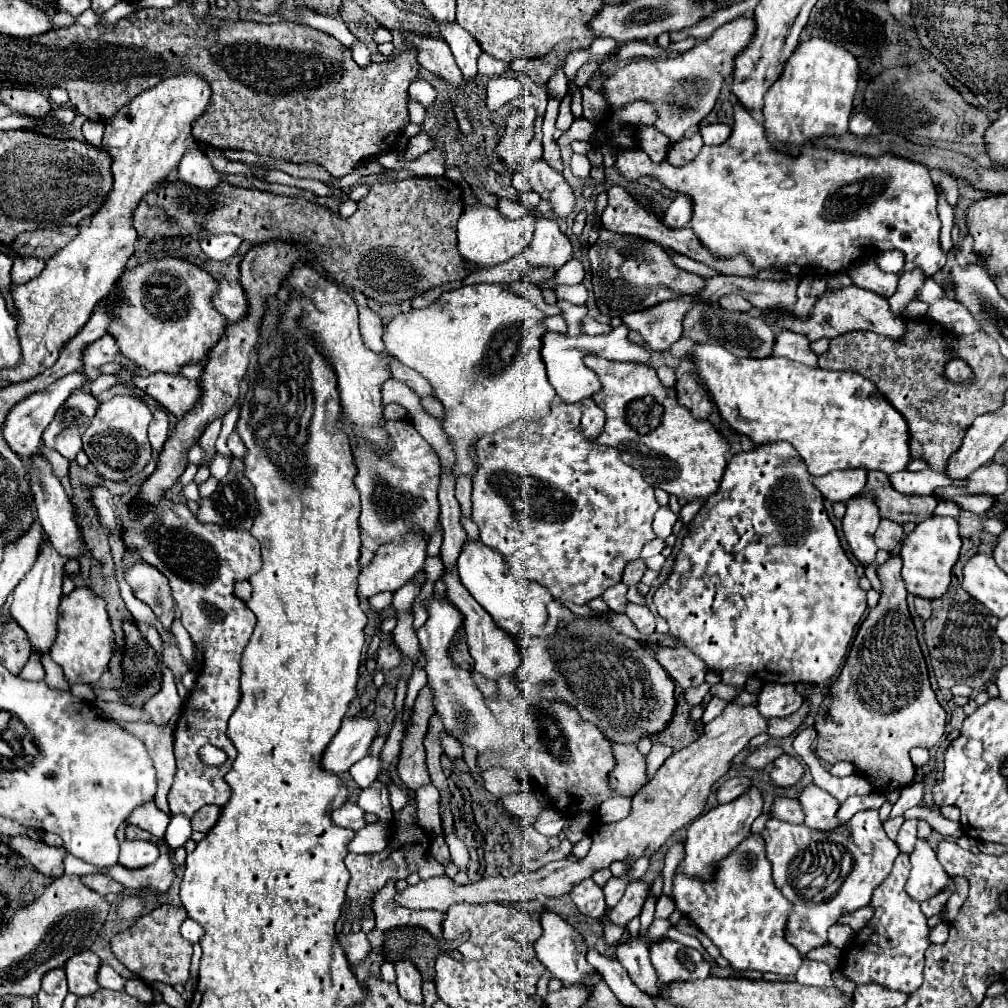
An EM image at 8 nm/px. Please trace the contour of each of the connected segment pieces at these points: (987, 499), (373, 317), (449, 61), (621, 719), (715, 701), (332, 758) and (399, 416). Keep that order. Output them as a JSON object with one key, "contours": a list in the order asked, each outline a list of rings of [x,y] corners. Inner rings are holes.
{"contours":[[[[978,495],[978,497],[954,497],[952,501],[956,501],[962,509],[976,511],[976,513],[984,513],[994,503],[994,499],[996,497],[992,497],[992,495]]],[[[366,304],[359,305],[358,310],[359,329],[365,346],[376,353],[386,351],[382,341],[384,325],[381,322],[381,318],[371,311]]],[[[406,33],[404,39],[412,41],[418,47],[418,61],[424,69],[432,71],[434,75],[444,79],[454,89],[464,87],[462,73],[452,57],[448,43],[444,43],[442,39],[430,39],[430,37],[422,37],[416,33]]],[[[576,617],[572,623],[560,623],[560,637],[558,639],[520,639],[522,647],[522,665],[518,667],[520,687],[528,691],[530,685],[540,685],[544,681],[554,681],[554,689],[544,689],[542,695],[546,699],[564,699],[568,705],[580,711],[584,721],[594,723],[600,727],[606,739],[618,743],[638,743],[642,735],[654,735],[666,727],[672,719],[676,701],[674,701],[674,681],[668,677],[664,667],[638,645],[636,639],[616,633],[610,629],[604,619],[582,619]]],[[[712,697],[712,699],[708,701],[708,705],[706,705],[706,709],[704,709],[704,717],[702,717],[702,721],[704,721],[704,723],[714,721],[714,717],[718,717],[718,715],[724,711],[724,707],[726,707],[726,701],[724,701],[724,699],[720,699],[720,697]]],[[[346,717],[340,731],[334,735],[322,755],[322,767],[332,773],[348,771],[356,761],[368,755],[372,741],[378,735],[378,721],[368,717]]],[[[390,404],[384,407],[383,416],[385,419],[402,420],[406,418],[406,409],[398,404]]]]}

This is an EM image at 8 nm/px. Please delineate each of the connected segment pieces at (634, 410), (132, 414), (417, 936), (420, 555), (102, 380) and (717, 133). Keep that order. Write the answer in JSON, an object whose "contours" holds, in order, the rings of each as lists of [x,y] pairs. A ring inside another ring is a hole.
{"contours":[[[[592,355],[584,357],[584,363],[592,371],[596,371],[602,381],[602,391],[592,397],[596,405],[606,413],[606,431],[602,431],[602,435],[598,437],[600,445],[618,449],[624,461],[636,467],[648,483],[668,491],[670,495],[682,497],[686,501],[696,501],[708,499],[718,491],[728,465],[726,453],[730,451],[730,443],[708,419],[696,419],[688,407],[682,407],[676,399],[674,389],[664,387],[656,371],[644,363],[618,363]]],[[[116,395],[110,401],[98,405],[90,427],[82,435],[82,443],[84,453],[88,455],[90,463],[96,467],[100,477],[112,481],[126,481],[148,465],[152,457],[152,447],[146,435],[150,421],[152,411],[148,409],[148,405],[130,395]]],[[[396,927],[384,931],[384,953],[388,961],[410,959],[416,963],[424,981],[434,979],[434,963],[440,955],[438,941],[422,927]]],[[[408,535],[408,539],[404,539],[402,545],[396,543],[388,543],[384,547],[378,547],[374,559],[370,561],[368,567],[364,567],[358,575],[358,597],[370,599],[372,595],[380,593],[380,591],[398,591],[404,583],[408,583],[416,571],[424,569],[424,561],[426,561],[426,543],[424,539],[412,539],[412,535]]],[[[99,375],[96,380],[89,384],[90,392],[98,398],[101,392],[108,390],[114,385],[120,383],[120,379],[116,375]]],[[[712,123],[700,129],[700,135],[704,137],[706,145],[720,145],[730,137],[730,133],[732,133],[732,127],[724,123]]]]}

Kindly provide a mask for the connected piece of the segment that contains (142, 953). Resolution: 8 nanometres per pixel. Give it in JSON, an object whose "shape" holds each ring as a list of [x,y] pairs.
{"shape":[[[162,905],[148,915],[140,917],[132,927],[114,935],[110,939],[110,947],[114,955],[142,981],[160,981],[168,985],[186,983],[190,975],[190,961],[192,961],[192,943],[188,943],[180,935],[180,923],[184,921],[186,911],[176,905]]]}

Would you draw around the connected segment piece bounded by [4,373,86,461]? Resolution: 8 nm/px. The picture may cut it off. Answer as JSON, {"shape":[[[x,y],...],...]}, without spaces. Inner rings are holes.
{"shape":[[[72,373],[72,375],[66,375],[58,381],[54,381],[48,389],[44,391],[36,391],[32,395],[28,395],[26,399],[18,401],[6,415],[6,421],[4,421],[4,439],[6,443],[10,445],[10,449],[22,459],[22,461],[30,461],[36,453],[38,453],[38,447],[40,447],[40,439],[42,439],[42,433],[44,429],[48,427],[48,423],[54,419],[58,407],[68,399],[68,395],[82,387],[86,383],[86,375],[78,375],[78,373]]]}

